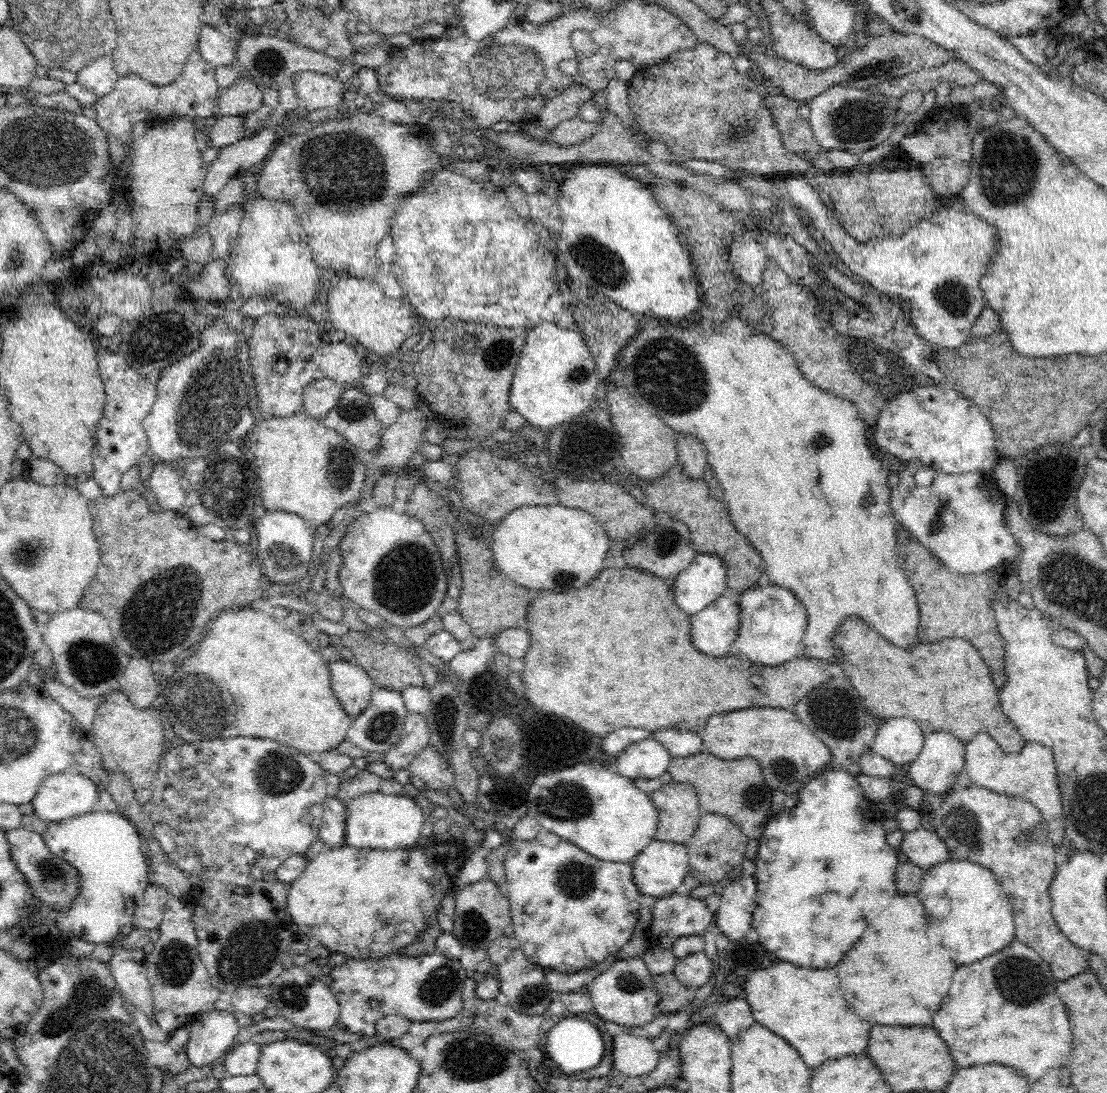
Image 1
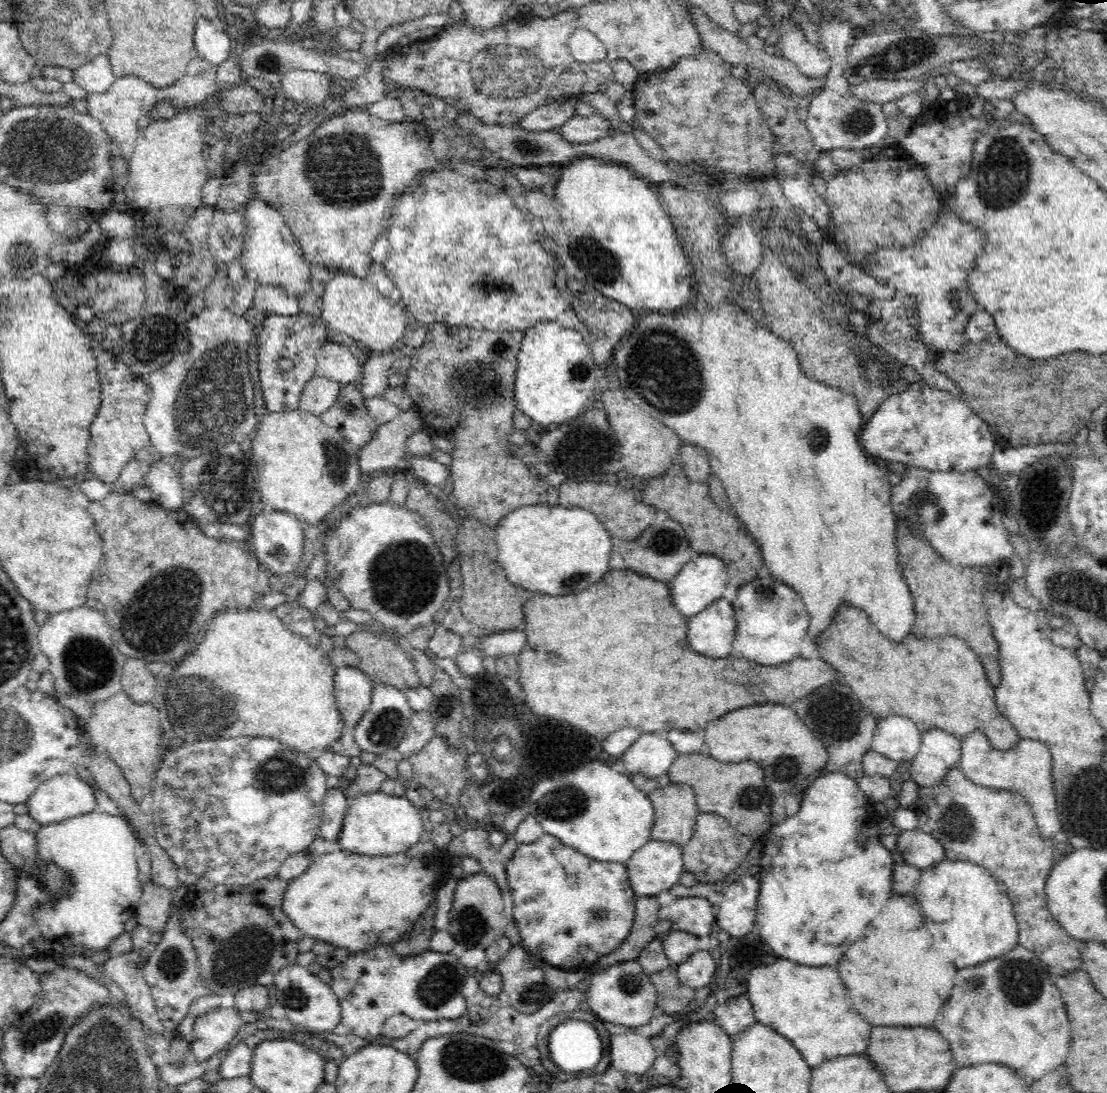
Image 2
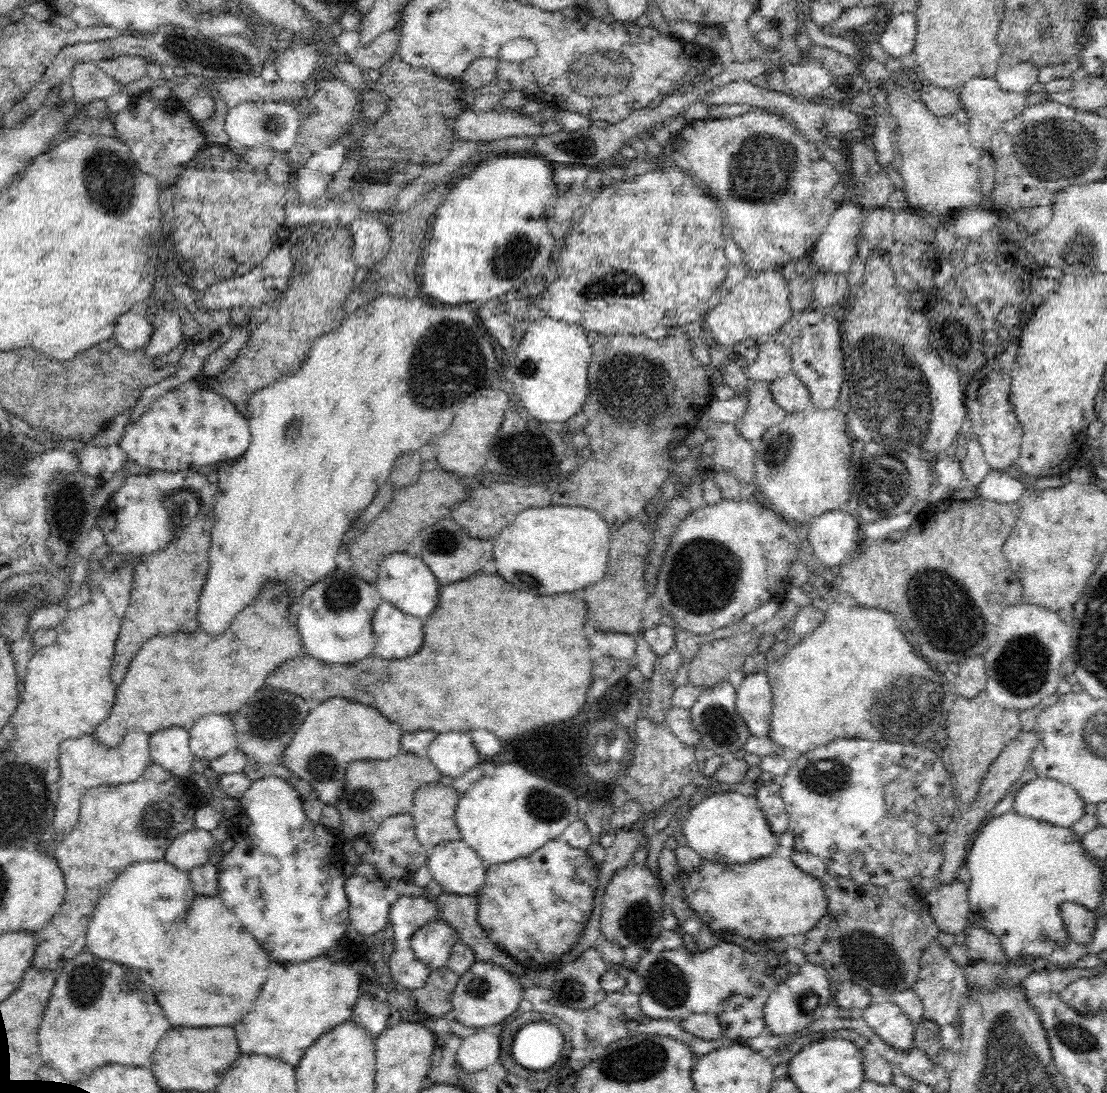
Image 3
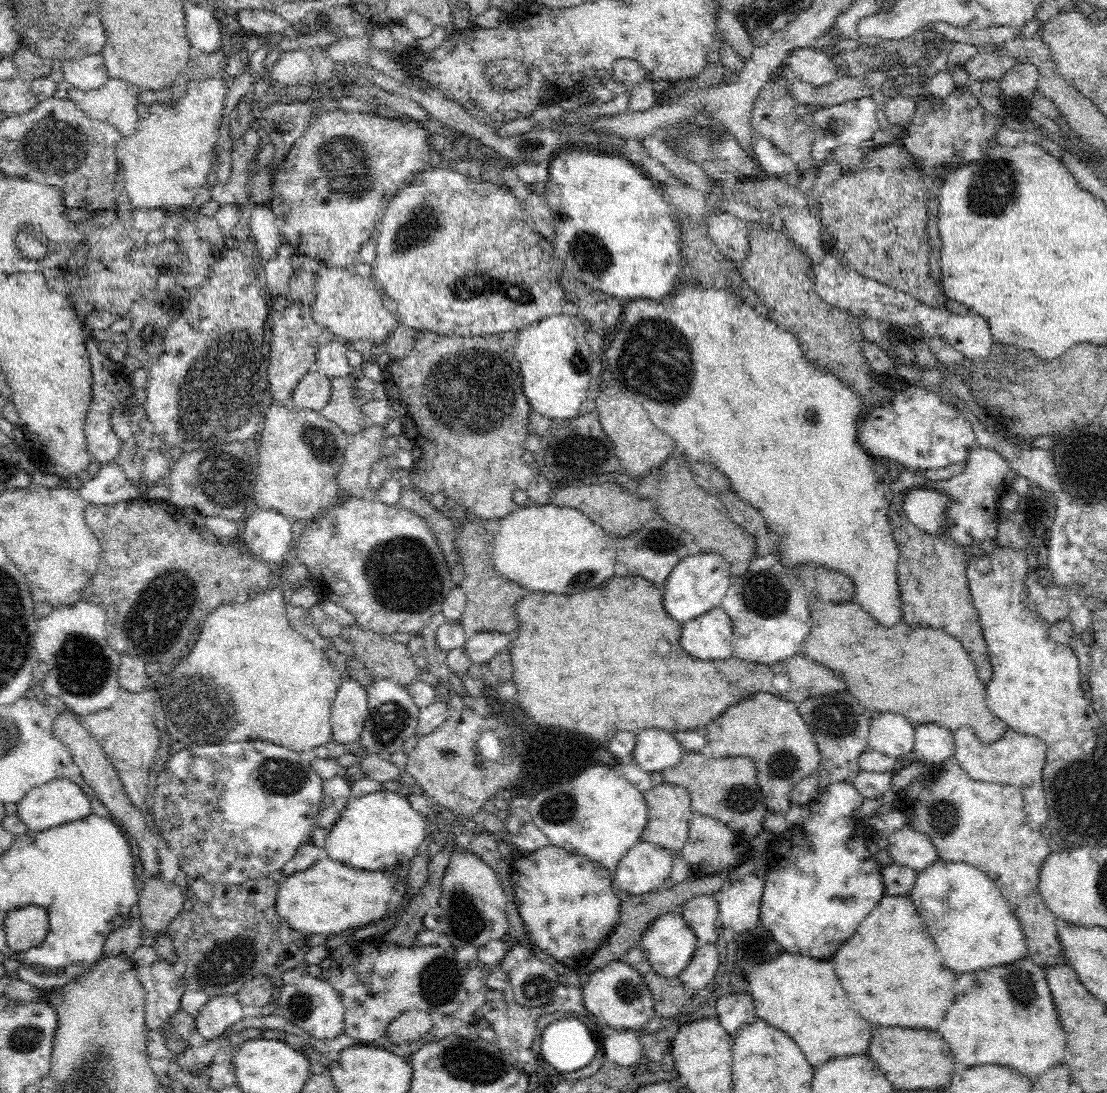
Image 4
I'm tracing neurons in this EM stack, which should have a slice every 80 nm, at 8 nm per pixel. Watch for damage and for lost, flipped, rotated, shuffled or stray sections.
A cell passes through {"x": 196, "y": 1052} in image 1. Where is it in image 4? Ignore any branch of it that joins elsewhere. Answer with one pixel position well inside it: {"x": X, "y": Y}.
{"x": 219, "y": 1013}

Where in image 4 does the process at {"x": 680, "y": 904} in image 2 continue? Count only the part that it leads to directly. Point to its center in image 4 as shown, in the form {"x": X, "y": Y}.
{"x": 702, "y": 913}

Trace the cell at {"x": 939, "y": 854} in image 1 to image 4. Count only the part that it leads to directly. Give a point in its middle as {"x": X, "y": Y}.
{"x": 911, "y": 848}

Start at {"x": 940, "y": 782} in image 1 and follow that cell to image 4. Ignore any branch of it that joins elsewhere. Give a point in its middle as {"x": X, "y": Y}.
{"x": 934, "y": 745}

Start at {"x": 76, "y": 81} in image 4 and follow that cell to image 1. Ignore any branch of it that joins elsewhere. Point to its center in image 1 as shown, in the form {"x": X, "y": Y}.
{"x": 99, "y": 77}

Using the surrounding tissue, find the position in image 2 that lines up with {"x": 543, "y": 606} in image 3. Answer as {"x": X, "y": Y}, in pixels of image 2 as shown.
{"x": 563, "y": 606}

